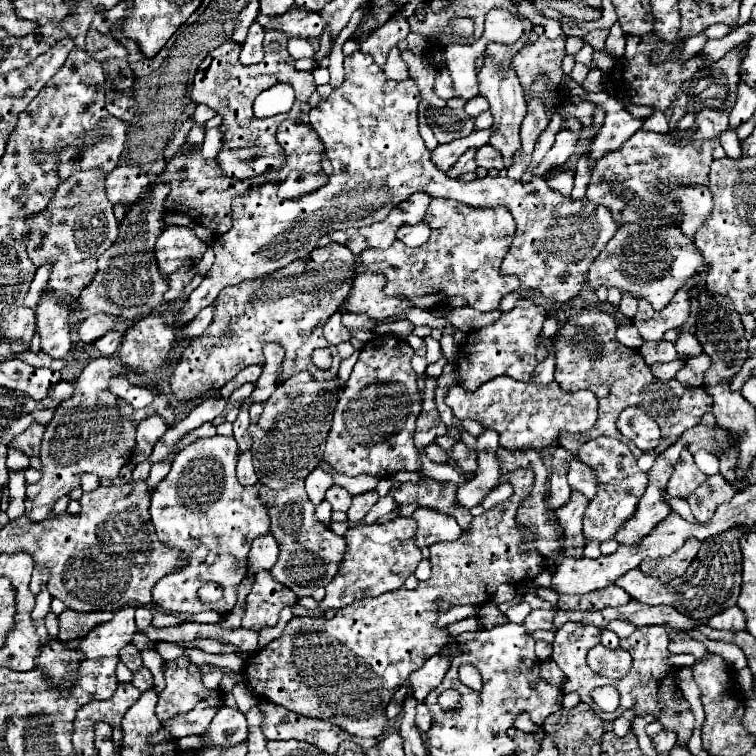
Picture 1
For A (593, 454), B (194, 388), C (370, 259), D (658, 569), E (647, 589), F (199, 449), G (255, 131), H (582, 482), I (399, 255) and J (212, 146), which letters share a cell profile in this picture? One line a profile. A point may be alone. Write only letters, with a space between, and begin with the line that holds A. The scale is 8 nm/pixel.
A
B
C I
D
E
F
G
H
J

